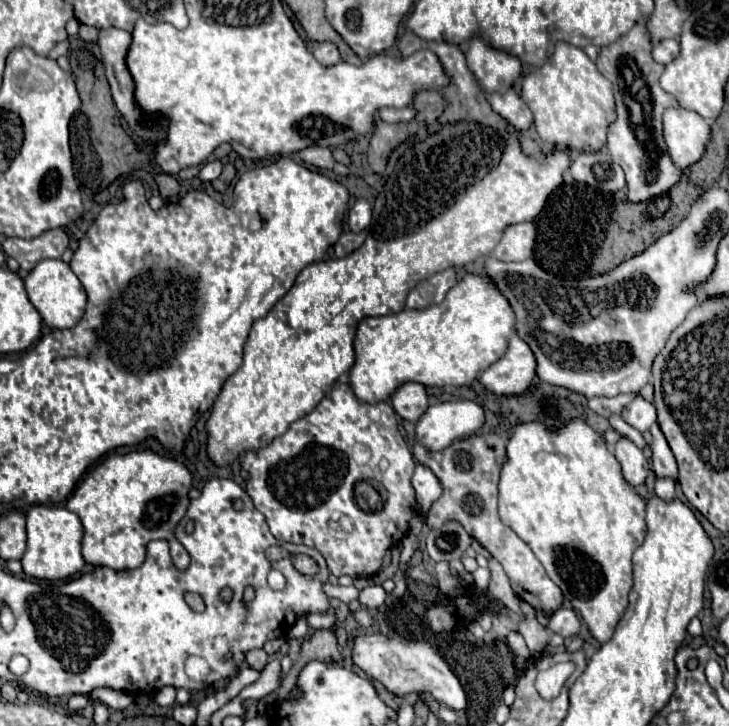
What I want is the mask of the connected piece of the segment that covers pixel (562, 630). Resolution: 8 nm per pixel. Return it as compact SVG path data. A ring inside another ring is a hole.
M562 606L562 608L558 608L554 612L548 628L552 632L568 638L568 636L574 636L574 634L580 632L580 620L578 620L578 616L576 616L576 612L572 608L564 608Z

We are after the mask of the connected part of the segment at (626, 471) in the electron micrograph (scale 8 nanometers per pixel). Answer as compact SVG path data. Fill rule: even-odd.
M620 438L616 444L616 452L614 456L618 458L618 462L622 464L622 476L630 486L640 486L644 484L646 476L648 476L648 460L644 456L644 452L628 438Z

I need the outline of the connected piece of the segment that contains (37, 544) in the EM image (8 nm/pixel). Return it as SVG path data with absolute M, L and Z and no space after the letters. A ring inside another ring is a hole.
M32 506L26 514L28 548L22 556L22 568L26 576L40 580L64 580L78 574L84 568L82 556L82 536L84 528L80 518L64 506Z

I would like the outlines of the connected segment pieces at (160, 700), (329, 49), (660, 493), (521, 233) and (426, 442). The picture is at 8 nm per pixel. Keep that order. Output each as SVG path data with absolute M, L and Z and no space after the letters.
M172 686L162 688L156 694L156 704L160 704L160 706L174 706L176 704L176 690Z
M320 42L318 48L314 50L314 56L322 66L334 66L334 64L338 64L342 60L338 48L332 42Z
M656 480L656 496L664 502L672 502L676 498L674 482L672 480Z
M532 222L512 224L504 230L502 240L494 248L494 256L502 262L520 262L528 260L534 254L536 228Z
M470 400L432 404L416 422L416 440L430 452L448 448L454 440L474 434L484 424L484 410Z

